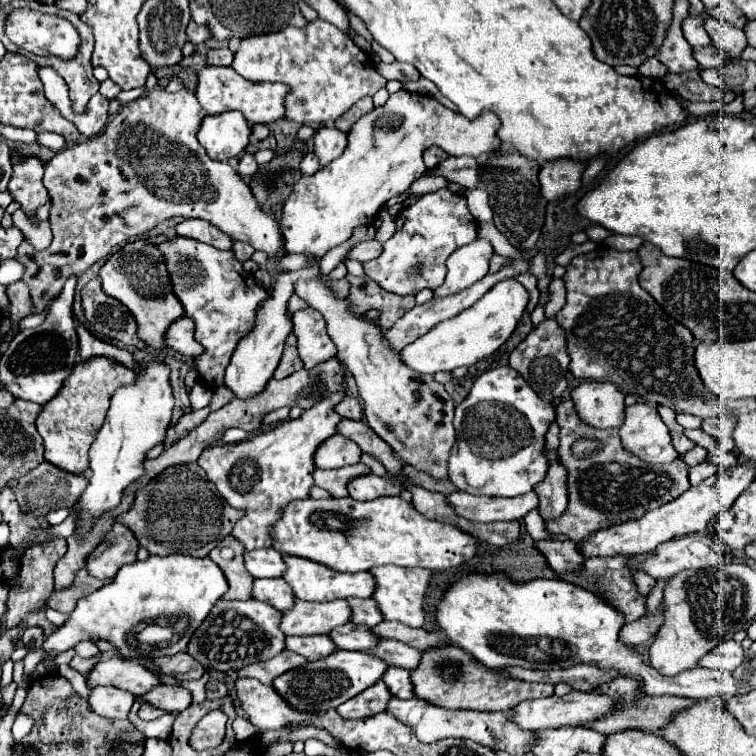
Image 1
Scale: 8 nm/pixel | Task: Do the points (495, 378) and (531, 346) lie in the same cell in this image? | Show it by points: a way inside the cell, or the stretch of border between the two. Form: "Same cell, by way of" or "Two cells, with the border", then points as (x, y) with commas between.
Two cells, with the border (507, 366), (520, 373), (526, 380), (526, 383), (534, 390), (534, 393), (538, 394), (538, 397), (541, 397), (543, 400), (552, 401)

